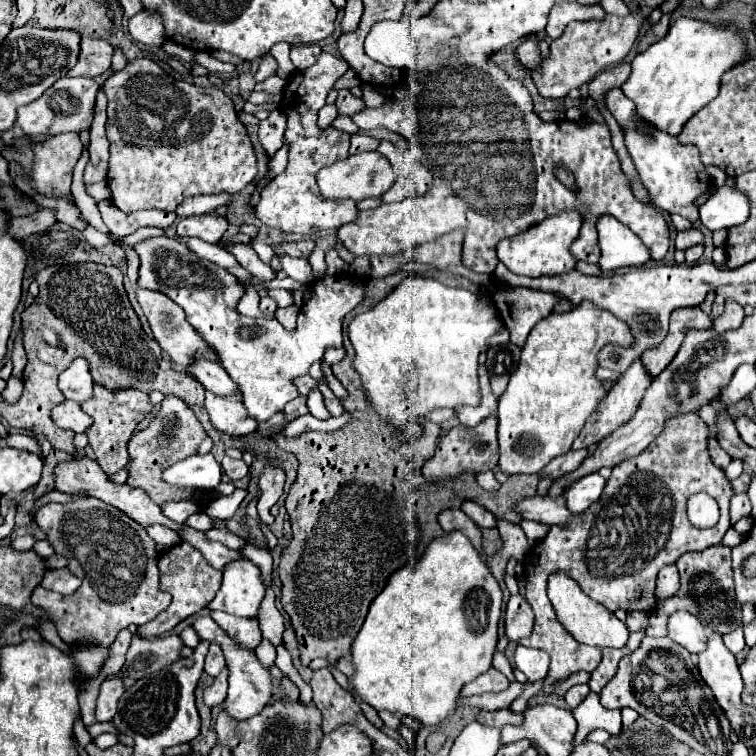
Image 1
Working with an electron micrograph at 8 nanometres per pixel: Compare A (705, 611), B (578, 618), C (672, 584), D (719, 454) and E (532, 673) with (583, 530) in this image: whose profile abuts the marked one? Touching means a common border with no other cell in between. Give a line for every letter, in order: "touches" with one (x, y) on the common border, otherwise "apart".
A: touches (697, 551)
B: touches (588, 597)
C: touches (656, 580)
D: touches (709, 454)
E: touches (541, 650)

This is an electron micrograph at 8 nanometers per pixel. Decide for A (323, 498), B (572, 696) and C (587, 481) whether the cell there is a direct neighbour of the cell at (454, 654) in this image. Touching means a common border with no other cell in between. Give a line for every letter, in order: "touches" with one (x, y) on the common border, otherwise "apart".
A: touches (386, 584)
B: apart
C: apart

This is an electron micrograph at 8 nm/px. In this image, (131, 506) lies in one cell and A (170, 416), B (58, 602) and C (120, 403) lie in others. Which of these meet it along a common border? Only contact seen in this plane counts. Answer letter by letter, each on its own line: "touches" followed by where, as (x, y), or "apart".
A: touches (144, 491)
B: touches (117, 509)
C: touches (103, 469)

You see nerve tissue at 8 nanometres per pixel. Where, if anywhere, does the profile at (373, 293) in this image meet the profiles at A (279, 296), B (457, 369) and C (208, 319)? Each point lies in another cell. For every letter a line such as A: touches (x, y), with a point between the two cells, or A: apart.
A: apart
B: touches (387, 295)
C: touches (360, 302)

